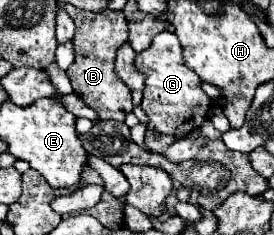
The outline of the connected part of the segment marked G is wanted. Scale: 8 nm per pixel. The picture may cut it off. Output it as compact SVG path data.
M160 32L148 50L136 54L134 68L146 74L142 110L150 118L146 132L146 146L150 150L164 150L164 146L168 148L174 140L184 138L194 128L202 126L202 122L208 118L212 102L200 88L202 80L184 66L182 48L174 32Z

